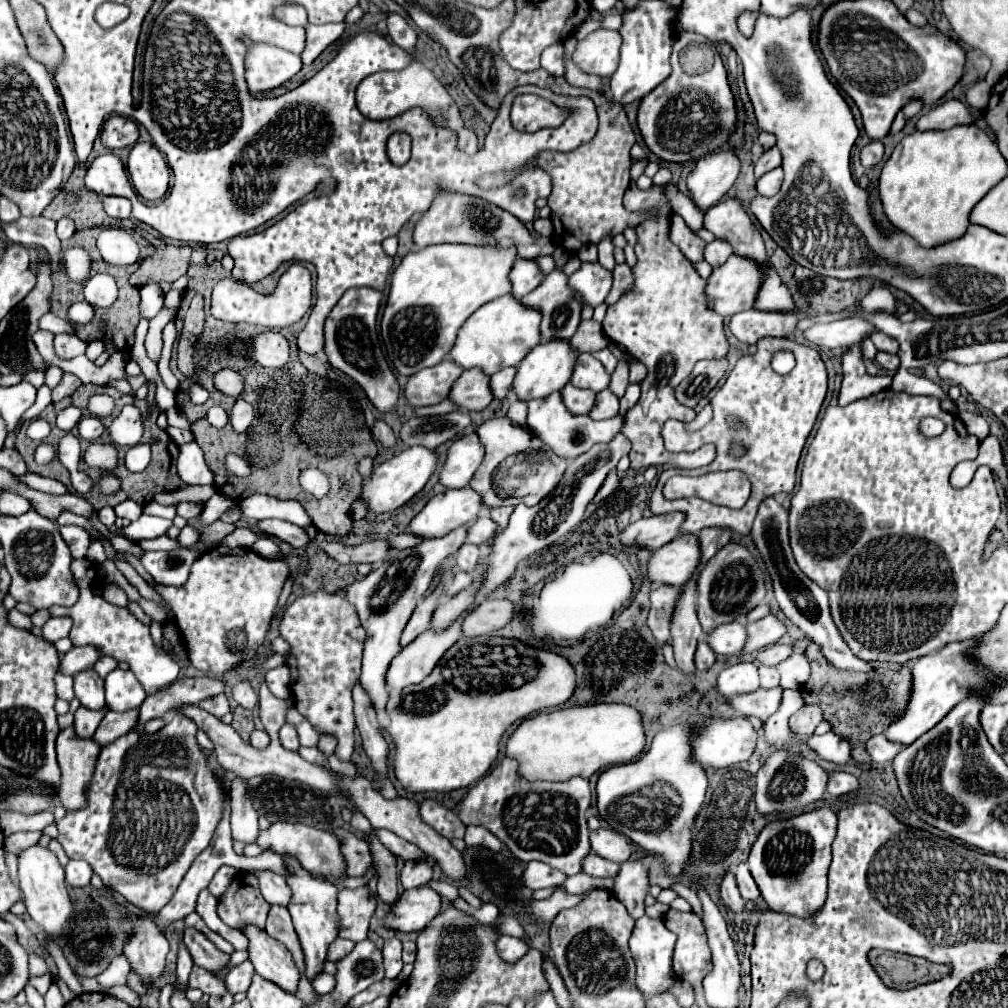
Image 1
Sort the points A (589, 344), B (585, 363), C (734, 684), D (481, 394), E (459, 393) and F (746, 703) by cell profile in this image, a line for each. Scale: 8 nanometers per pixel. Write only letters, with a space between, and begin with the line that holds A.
A
B
C
D E
F

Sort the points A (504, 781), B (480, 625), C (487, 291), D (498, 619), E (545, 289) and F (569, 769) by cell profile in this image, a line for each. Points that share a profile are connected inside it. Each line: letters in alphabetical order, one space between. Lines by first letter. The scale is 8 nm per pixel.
A
B D
C
E
F

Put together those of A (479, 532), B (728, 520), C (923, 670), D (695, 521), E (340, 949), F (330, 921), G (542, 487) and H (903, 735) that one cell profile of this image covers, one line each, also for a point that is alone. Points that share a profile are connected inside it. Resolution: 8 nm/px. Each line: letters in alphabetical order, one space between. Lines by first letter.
A
B D
C H
E
F
G

